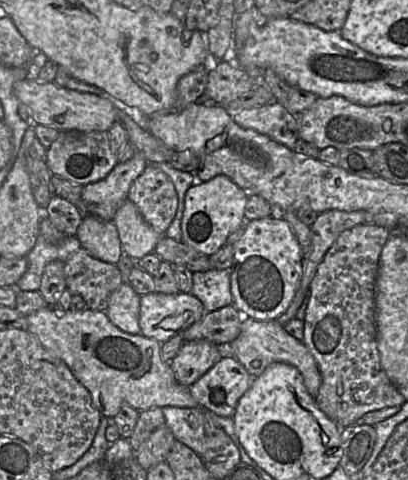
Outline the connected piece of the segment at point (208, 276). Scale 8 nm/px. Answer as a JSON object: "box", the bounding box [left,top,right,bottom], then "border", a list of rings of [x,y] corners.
{"box":[191,268,233,313],"border":[[[232,268],[193,273],[191,293],[203,303],[206,313],[233,304],[231,273]]]}

